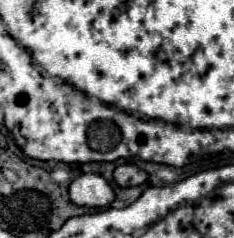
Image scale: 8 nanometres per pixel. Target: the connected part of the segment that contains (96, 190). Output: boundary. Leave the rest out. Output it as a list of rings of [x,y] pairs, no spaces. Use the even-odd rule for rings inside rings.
[[[86,173],[70,183],[70,201],[80,207],[104,209],[114,201],[114,191],[102,175]]]

